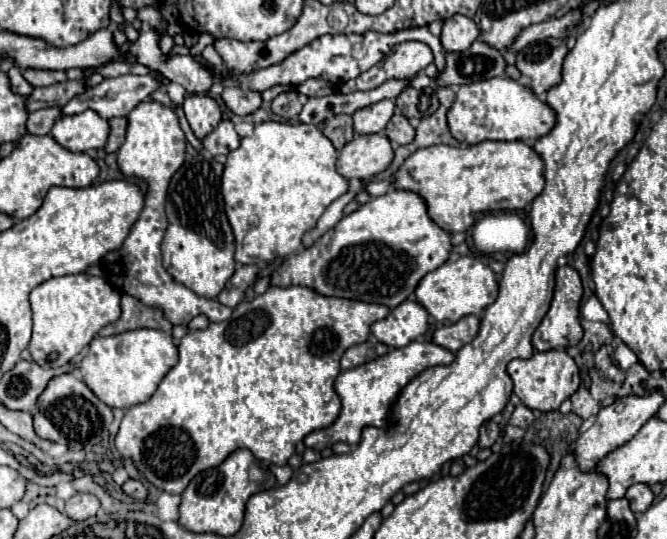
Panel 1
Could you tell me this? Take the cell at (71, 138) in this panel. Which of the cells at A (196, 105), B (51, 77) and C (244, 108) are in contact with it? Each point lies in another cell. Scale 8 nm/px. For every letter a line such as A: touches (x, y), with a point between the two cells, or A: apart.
A: apart
B: apart
C: apart

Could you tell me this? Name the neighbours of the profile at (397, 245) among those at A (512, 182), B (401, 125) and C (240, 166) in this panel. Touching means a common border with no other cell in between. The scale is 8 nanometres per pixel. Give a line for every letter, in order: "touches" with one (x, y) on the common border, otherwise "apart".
A: touches (427, 207)
B: apart
C: touches (293, 253)

